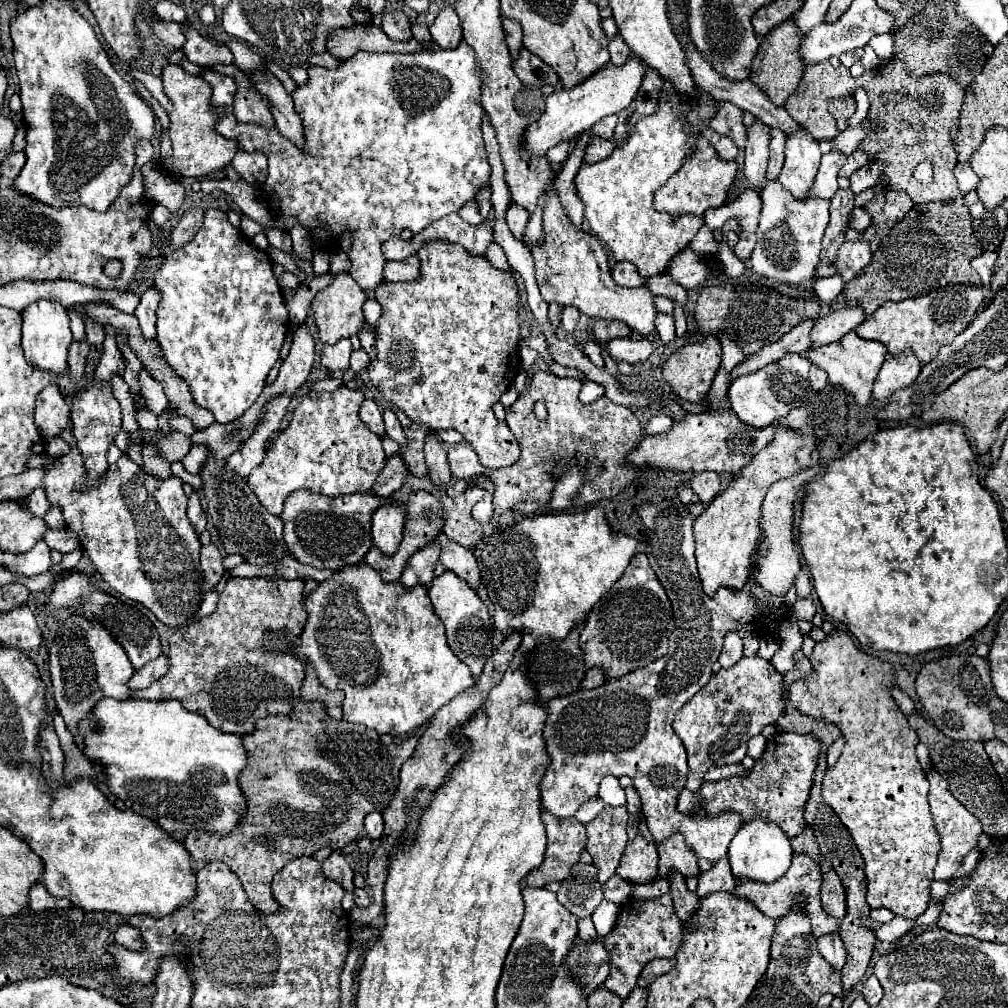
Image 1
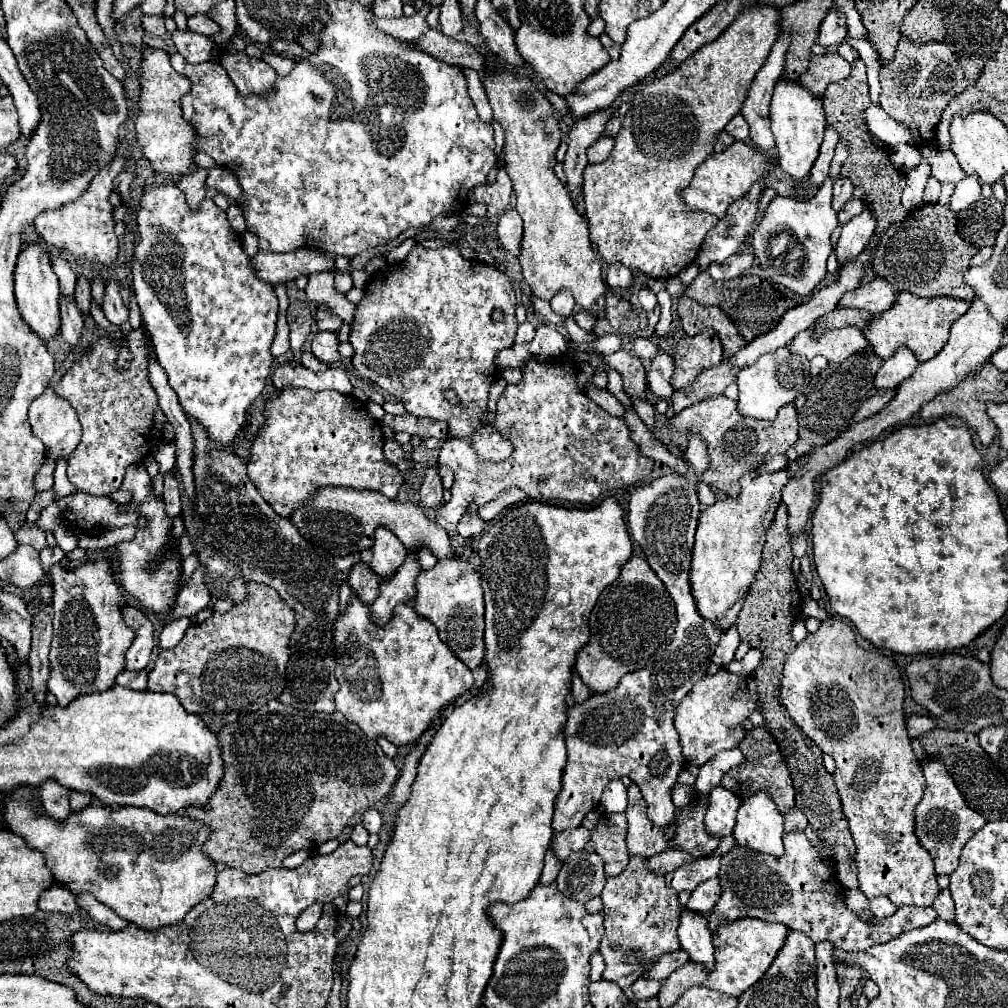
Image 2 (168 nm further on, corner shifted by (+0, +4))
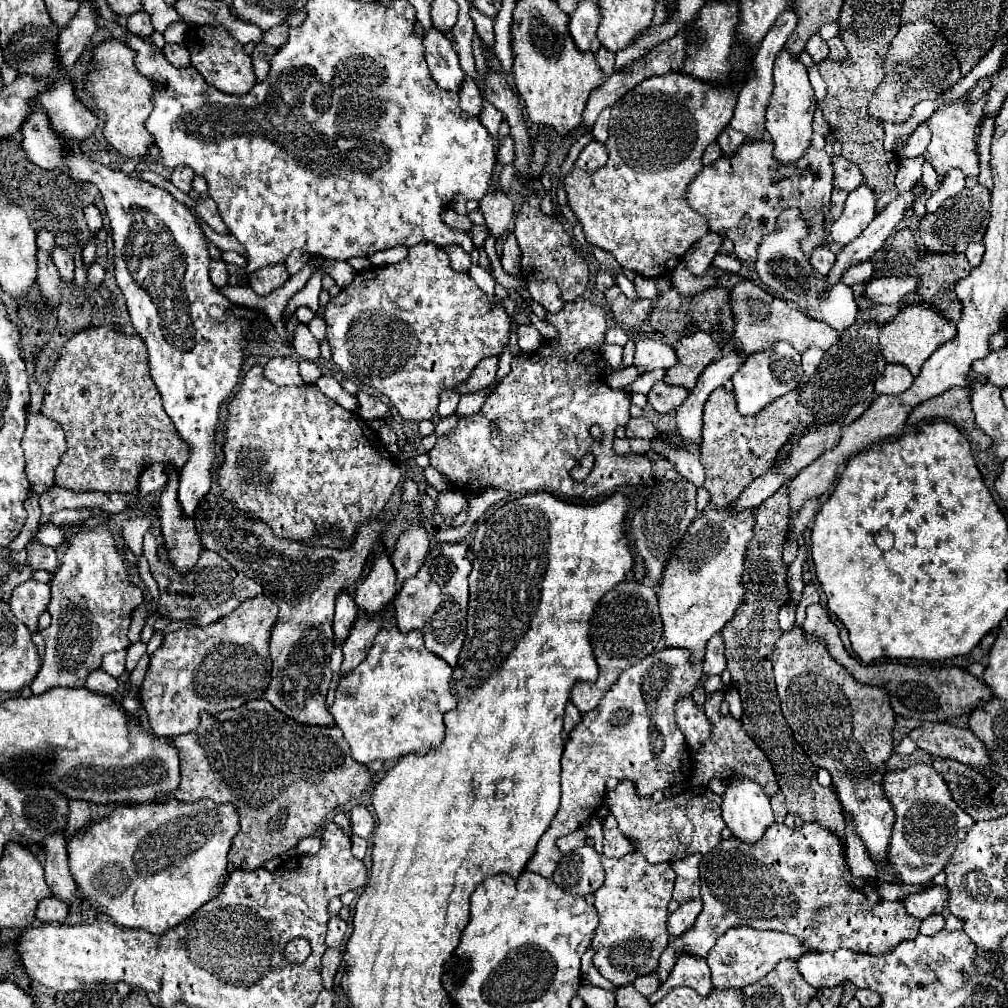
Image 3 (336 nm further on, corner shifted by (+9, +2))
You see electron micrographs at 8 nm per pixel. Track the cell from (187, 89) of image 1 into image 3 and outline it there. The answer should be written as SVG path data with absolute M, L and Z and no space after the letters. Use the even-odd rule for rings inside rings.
M119 40L101 42L91 54L93 70L85 76L83 88L93 96L95 106L105 114L105 126L103 126L105 140L125 158L137 160L147 156L147 146L153 144L151 134L147 134L145 130L145 120L149 118L153 108L151 94L155 90L155 84L135 70L133 58L135 52L129 50L127 44Z

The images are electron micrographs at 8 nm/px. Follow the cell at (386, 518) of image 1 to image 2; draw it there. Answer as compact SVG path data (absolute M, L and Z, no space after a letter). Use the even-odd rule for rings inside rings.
M378 526L374 534L374 542L376 544L372 546L374 556L372 556L370 566L376 574L380 574L382 578L388 578L404 562L404 556L408 554L408 550L404 548L404 544L400 544L396 534L384 526Z

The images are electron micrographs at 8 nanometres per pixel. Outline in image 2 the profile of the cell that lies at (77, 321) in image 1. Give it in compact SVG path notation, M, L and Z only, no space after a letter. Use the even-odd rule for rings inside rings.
M56 256L52 258L52 268L60 280L60 286L62 286L62 294L66 294L68 298L74 296L74 288L76 288L76 274L72 272L70 264L62 258L62 256Z

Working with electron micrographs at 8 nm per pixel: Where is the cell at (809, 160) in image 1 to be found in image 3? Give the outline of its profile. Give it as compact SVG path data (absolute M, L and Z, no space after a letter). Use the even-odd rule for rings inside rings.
M781 50L775 58L773 78L775 78L775 88L767 106L765 128L773 138L775 160L779 160L781 164L793 164L803 156L803 152L811 144L811 134L813 134L811 122L813 122L813 112L817 102L807 76L807 68L799 62L799 58L791 58L787 50Z

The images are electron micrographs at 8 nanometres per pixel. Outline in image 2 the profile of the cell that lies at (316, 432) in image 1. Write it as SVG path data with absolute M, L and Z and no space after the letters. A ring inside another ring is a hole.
M284 388L282 392L276 392L272 402L266 406L266 424L262 426L250 450L248 478L256 484L258 492L274 508L274 512L284 518L290 518L292 510L306 504L310 494L320 486L374 490L394 500L404 480L398 470L384 460L382 446L384 432L380 428L380 422L372 420L366 412L366 406L354 396L344 396L336 390L312 392L306 388Z

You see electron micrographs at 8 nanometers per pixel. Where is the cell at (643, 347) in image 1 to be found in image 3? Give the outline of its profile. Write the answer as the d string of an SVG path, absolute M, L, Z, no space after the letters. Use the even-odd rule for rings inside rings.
M639 340L637 342L637 352L635 352L635 362L633 362L641 372L651 372L655 368L671 368L677 364L675 348L657 340Z

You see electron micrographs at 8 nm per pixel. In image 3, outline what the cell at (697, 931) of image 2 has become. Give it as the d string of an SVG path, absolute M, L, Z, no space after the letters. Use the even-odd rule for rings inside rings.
M683 954L679 958L679 962L675 964L669 980L663 982L661 988L655 994L651 994L647 1000L651 1004L655 1004L667 994L667 990L671 990L675 986L689 986L689 988L697 990L697 994L701 994L701 996L711 994L713 986L711 986L711 974L709 974L709 966L705 962L705 958L695 958L695 956Z

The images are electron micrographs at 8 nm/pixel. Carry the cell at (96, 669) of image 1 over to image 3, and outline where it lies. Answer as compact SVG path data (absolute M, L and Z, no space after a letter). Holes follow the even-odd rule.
M85 520L67 522L61 524L61 528L67 532L67 550L61 566L55 572L55 578L51 578L51 598L47 604L47 612L51 614L51 626L41 630L45 638L45 656L43 666L31 684L33 694L43 694L55 686L83 686L85 678L101 666L103 654L129 646L127 630L131 624L131 612L135 606L143 604L143 592L129 580L127 566L117 552L107 522L99 526L87 526Z

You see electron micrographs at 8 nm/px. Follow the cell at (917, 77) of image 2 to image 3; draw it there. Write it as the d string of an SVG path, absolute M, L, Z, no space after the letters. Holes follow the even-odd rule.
M901 22L897 36L889 44L883 68L885 78L871 98L869 114L893 124L903 124L911 116L915 104L939 98L963 76L959 60L955 58L955 46L951 46L947 34L931 26L931 22Z

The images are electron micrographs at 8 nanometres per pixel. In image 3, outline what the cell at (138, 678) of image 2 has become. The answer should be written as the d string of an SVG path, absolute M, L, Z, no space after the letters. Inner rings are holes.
M101 668L91 672L87 676L87 682L85 682L85 688L91 690L91 692L99 692L99 694L113 694L117 690L117 680L111 678L107 672L103 672Z

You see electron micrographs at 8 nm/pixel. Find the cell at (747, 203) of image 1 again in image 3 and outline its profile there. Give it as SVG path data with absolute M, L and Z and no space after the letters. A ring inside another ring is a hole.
M707 232L703 238L699 238L699 242L695 242L695 246L691 246L691 250L687 250L687 254L683 256L687 268L701 276L709 264L713 262L713 256L717 254L717 250L721 248L721 236L715 232Z

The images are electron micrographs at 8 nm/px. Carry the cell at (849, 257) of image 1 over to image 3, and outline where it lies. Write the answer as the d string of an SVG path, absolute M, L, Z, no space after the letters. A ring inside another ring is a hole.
M865 184L849 192L841 216L831 226L831 238L839 244L853 242L859 236L859 230L863 230L863 226L875 218L875 200L875 192Z

